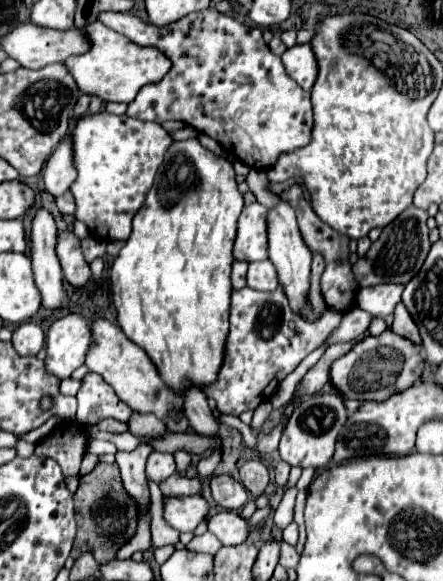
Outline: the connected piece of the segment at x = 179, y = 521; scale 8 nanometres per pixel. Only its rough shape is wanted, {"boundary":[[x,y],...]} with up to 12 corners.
{"boundary":[[164,496],[164,520],[194,532],[208,516],[202,496]]}

